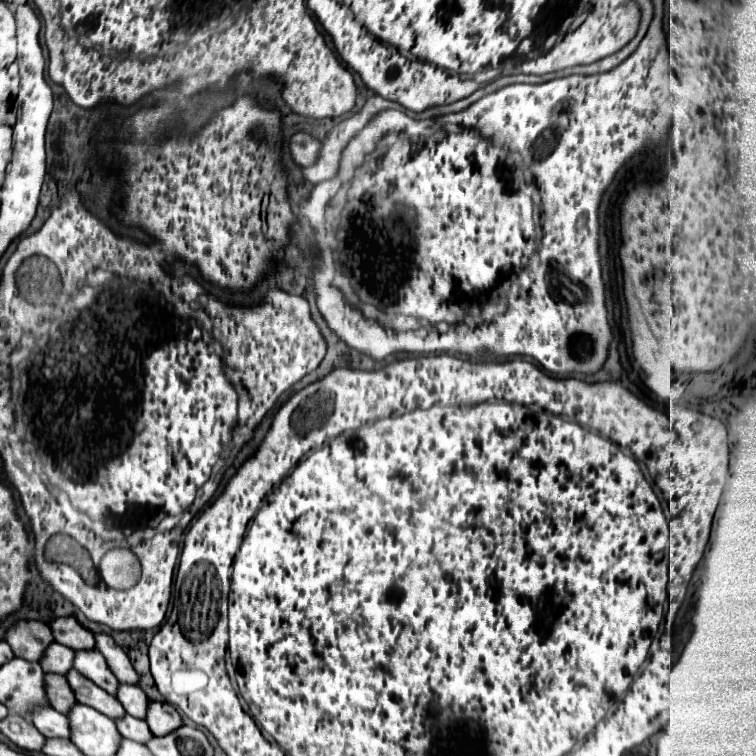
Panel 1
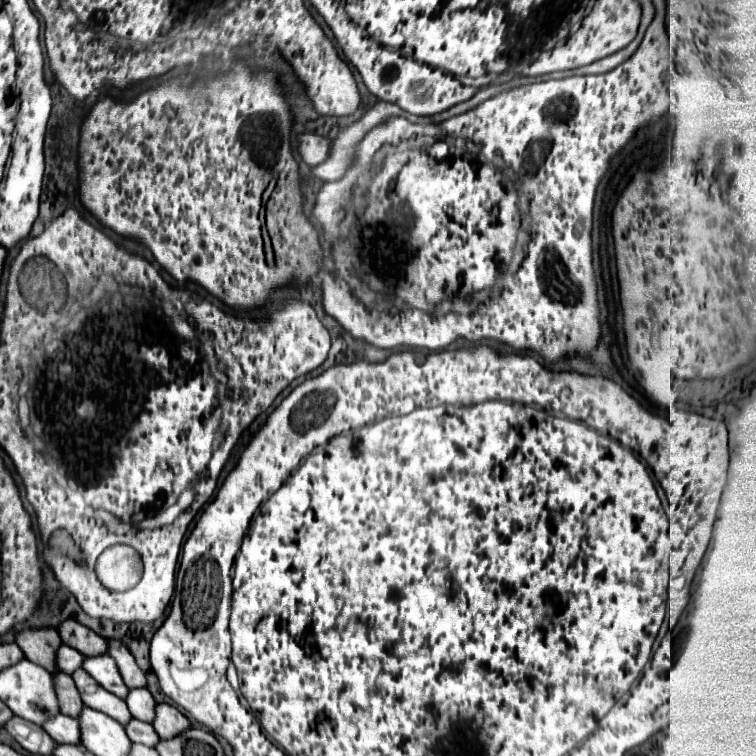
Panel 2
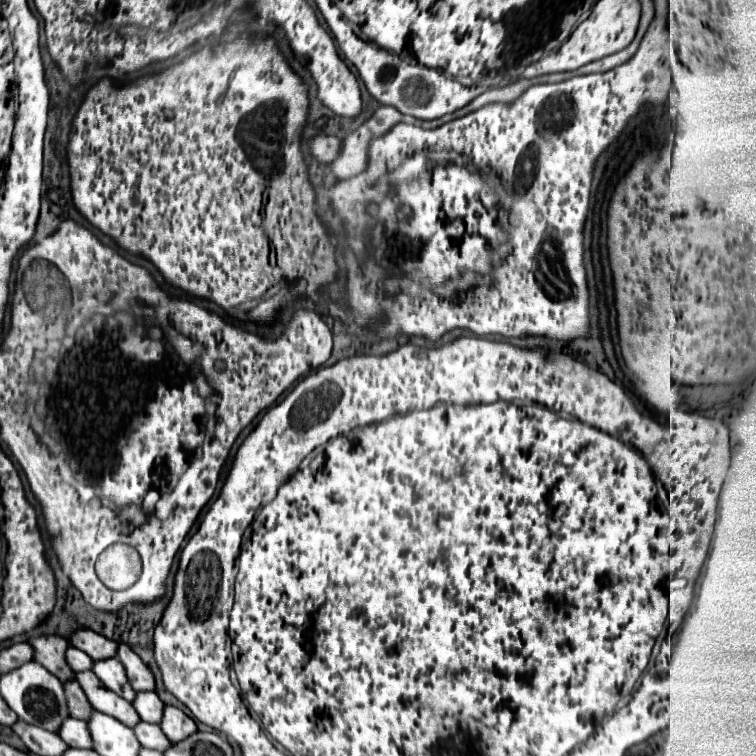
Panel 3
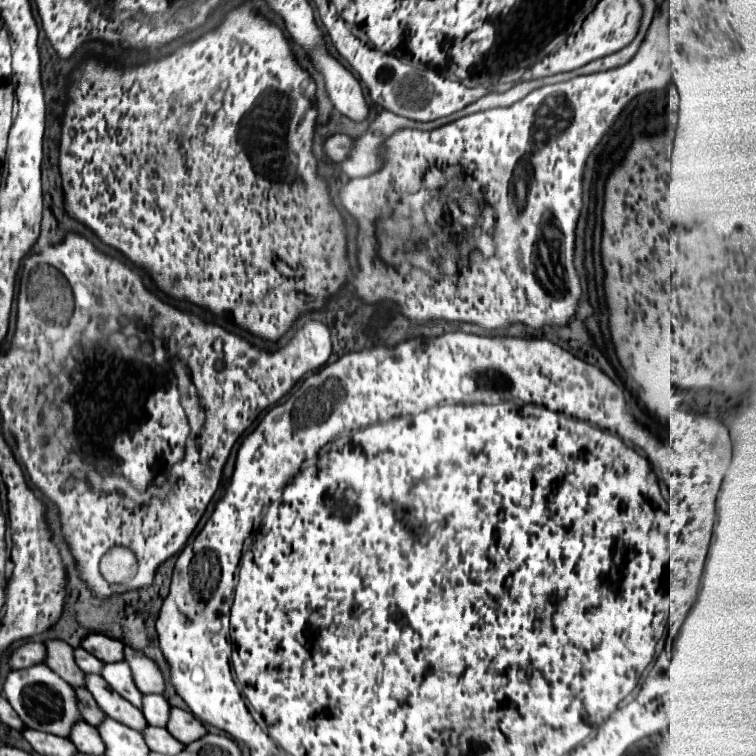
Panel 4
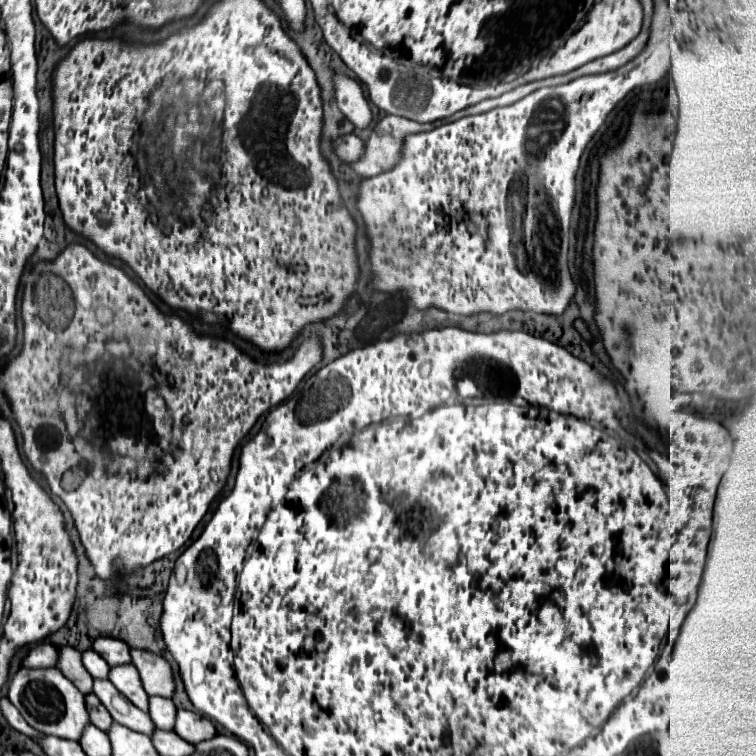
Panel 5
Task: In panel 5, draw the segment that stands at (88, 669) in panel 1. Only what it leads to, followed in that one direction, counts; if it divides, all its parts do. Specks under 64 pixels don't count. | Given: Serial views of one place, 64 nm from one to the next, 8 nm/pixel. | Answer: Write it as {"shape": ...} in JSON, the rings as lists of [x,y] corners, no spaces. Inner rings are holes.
{"shape":[[[122,664],[122,666],[114,666],[110,668],[108,680],[140,710],[148,710],[148,694],[144,692],[142,684],[140,684],[140,676],[136,672],[136,668],[132,664]]]}

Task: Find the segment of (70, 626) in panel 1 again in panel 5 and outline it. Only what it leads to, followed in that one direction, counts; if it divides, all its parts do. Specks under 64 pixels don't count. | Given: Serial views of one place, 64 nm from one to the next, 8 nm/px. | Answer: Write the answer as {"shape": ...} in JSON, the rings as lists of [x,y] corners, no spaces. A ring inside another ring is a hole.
{"shape":[[[98,636],[92,642],[92,650],[98,652],[100,656],[104,656],[104,660],[110,666],[120,666],[120,664],[128,664],[130,662],[130,648],[126,642],[110,638],[110,636]]]}

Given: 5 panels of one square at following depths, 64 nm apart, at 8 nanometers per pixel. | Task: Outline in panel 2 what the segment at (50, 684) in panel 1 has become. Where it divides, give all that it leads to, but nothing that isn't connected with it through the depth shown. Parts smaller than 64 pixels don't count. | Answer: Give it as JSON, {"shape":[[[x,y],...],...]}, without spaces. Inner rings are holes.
{"shape":[[[52,674],[54,676],[54,688],[56,688],[56,696],[58,696],[58,704],[60,704],[60,712],[66,716],[78,716],[82,710],[82,700],[80,694],[72,682],[72,678],[68,674]]]}

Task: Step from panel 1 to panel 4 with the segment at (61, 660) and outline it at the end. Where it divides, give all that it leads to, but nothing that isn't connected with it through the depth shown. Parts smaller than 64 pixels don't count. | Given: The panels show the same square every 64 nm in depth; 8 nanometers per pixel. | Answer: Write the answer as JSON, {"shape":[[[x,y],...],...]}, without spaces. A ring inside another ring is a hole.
{"shape":[[[76,648],[74,650],[74,660],[76,660],[76,664],[80,666],[82,672],[100,674],[100,670],[102,670],[102,662],[98,658],[94,658],[90,652],[86,652],[84,648]]]}

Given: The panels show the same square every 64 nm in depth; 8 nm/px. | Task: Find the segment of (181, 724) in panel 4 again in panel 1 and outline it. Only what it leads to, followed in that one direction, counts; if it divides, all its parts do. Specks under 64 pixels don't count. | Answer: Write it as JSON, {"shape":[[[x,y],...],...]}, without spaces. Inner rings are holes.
{"shape":[[[148,702],[144,720],[154,736],[166,736],[182,724],[178,710],[168,702]]]}

